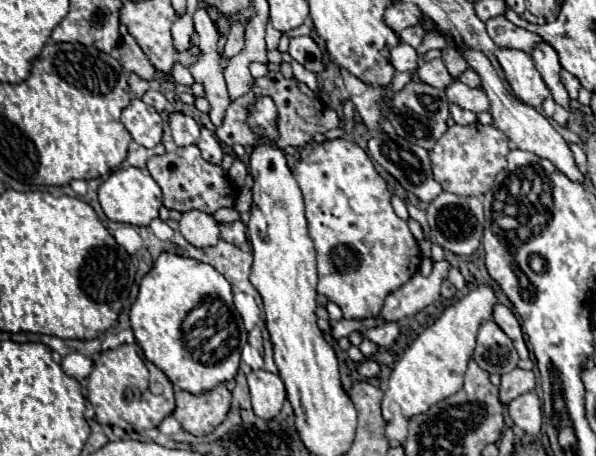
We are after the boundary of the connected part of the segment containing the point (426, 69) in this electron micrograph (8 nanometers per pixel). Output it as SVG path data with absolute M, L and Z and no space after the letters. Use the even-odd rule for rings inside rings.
M435 58L435 60L429 60L429 62L421 62L419 68L417 68L417 76L421 78L421 82L433 86L433 88L439 88L439 90L445 90L453 78L451 74L447 72L445 64L441 58Z

